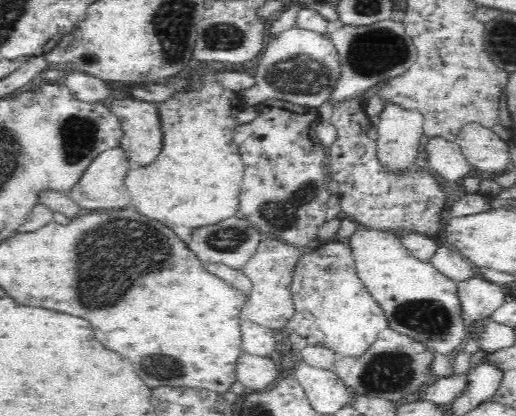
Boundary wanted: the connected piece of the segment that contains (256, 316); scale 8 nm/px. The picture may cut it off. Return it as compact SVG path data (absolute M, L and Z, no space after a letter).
M259 240L256 252L241 266L241 271L251 280L251 289L245 295L239 318L264 325L275 332L284 331L293 313L289 286L289 274L301 255L300 248L280 240Z

